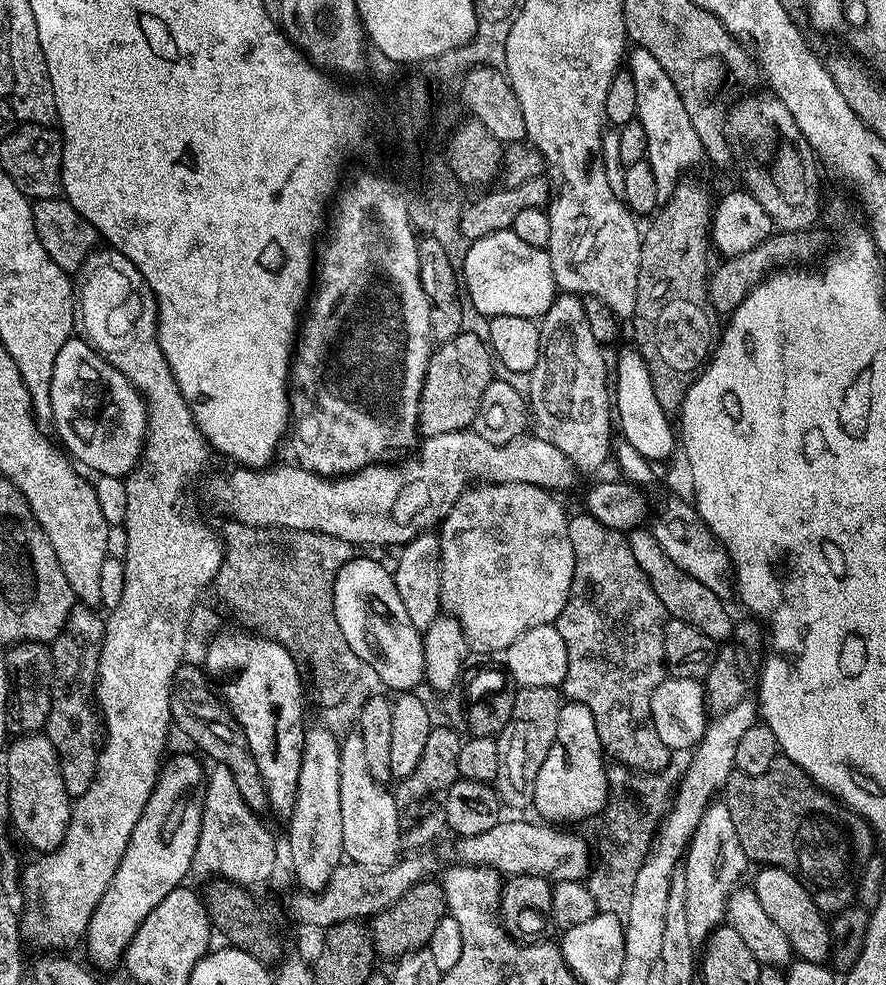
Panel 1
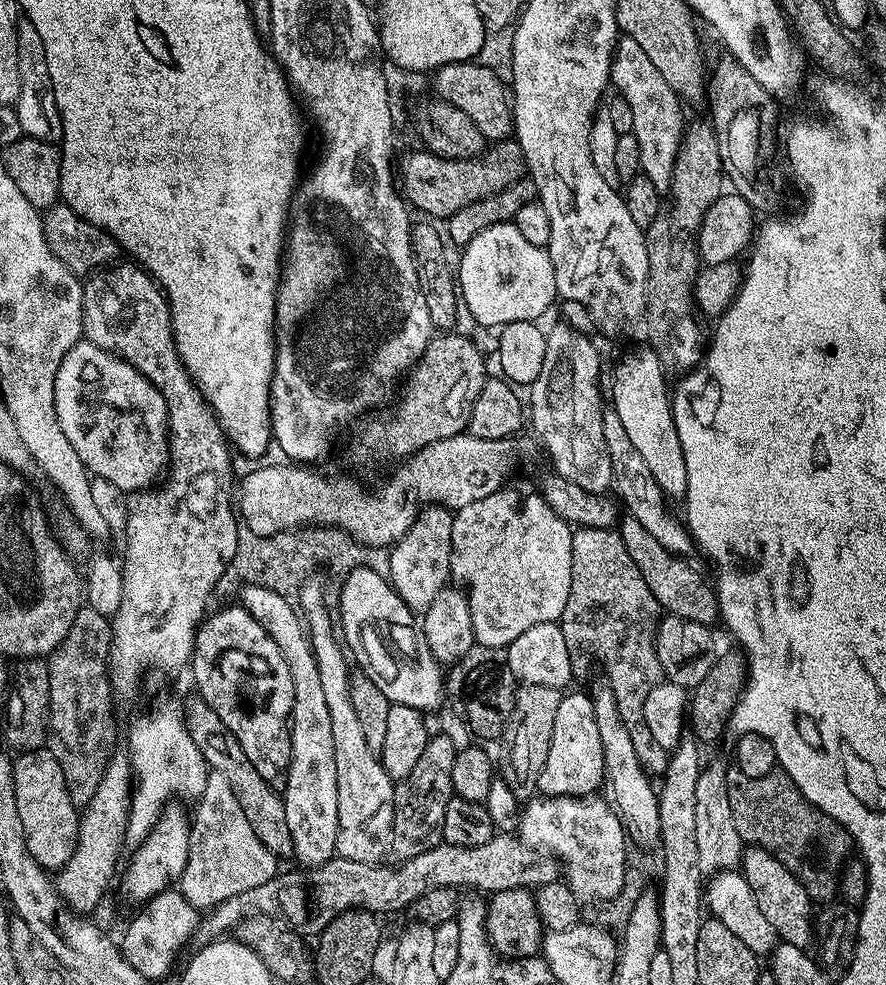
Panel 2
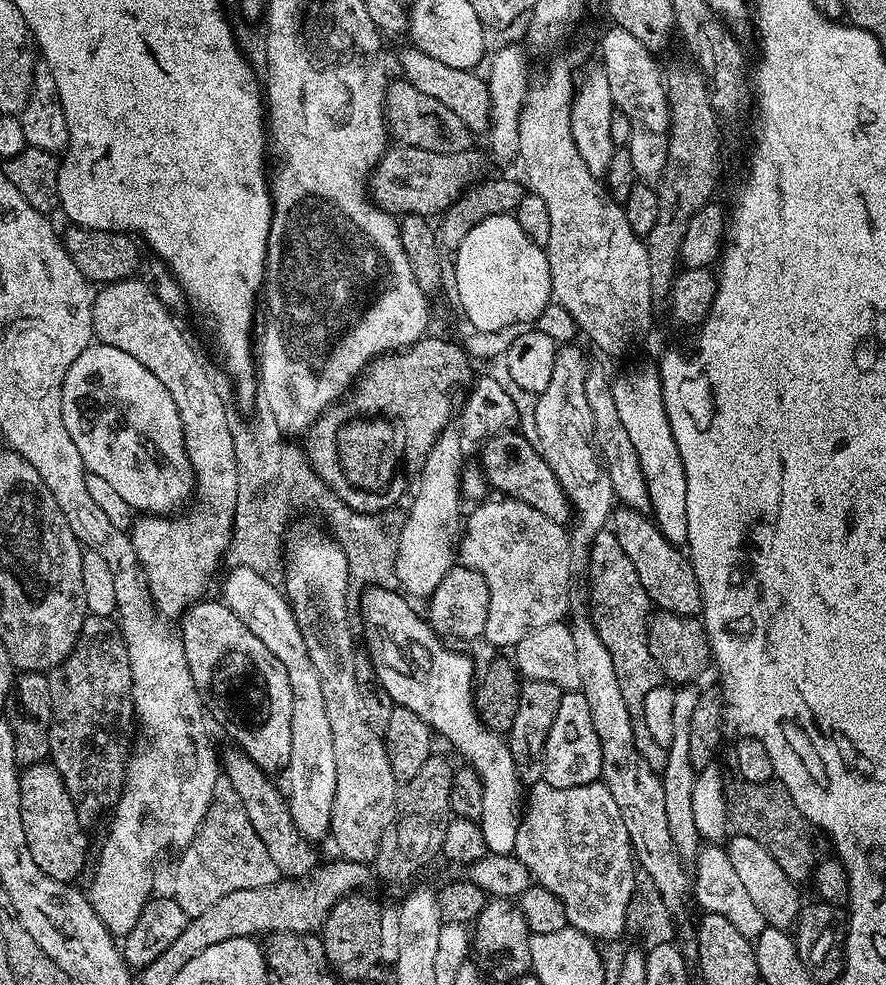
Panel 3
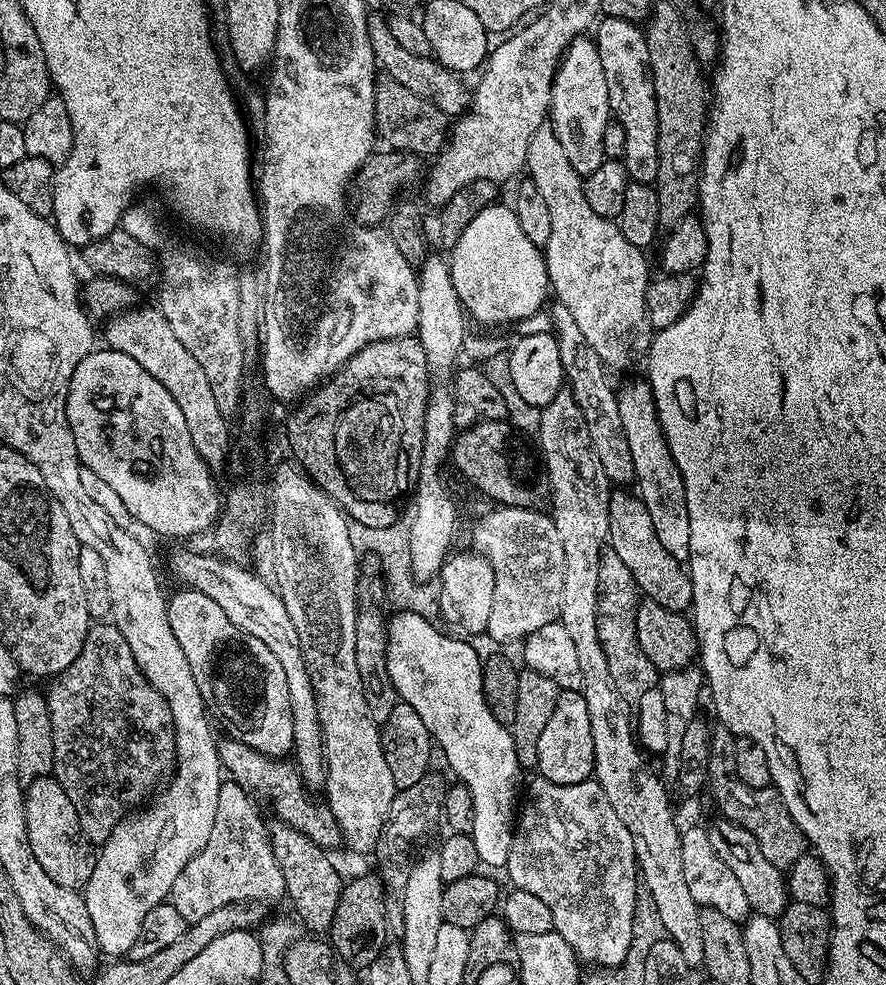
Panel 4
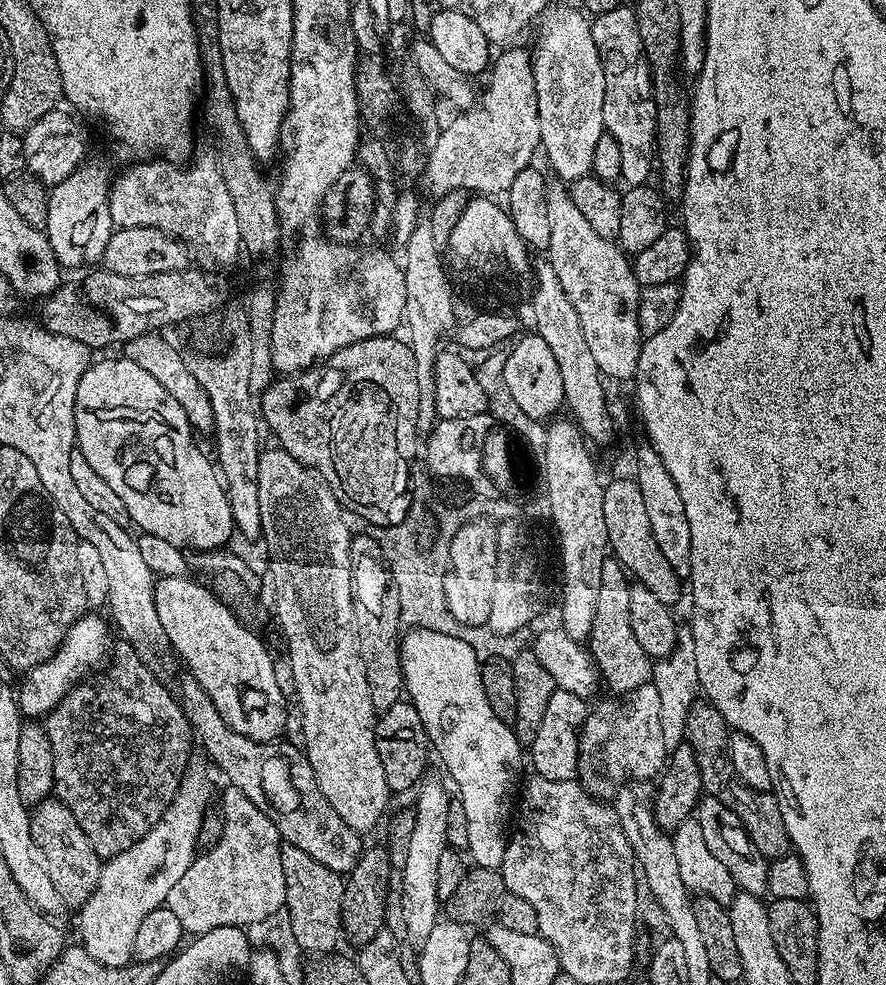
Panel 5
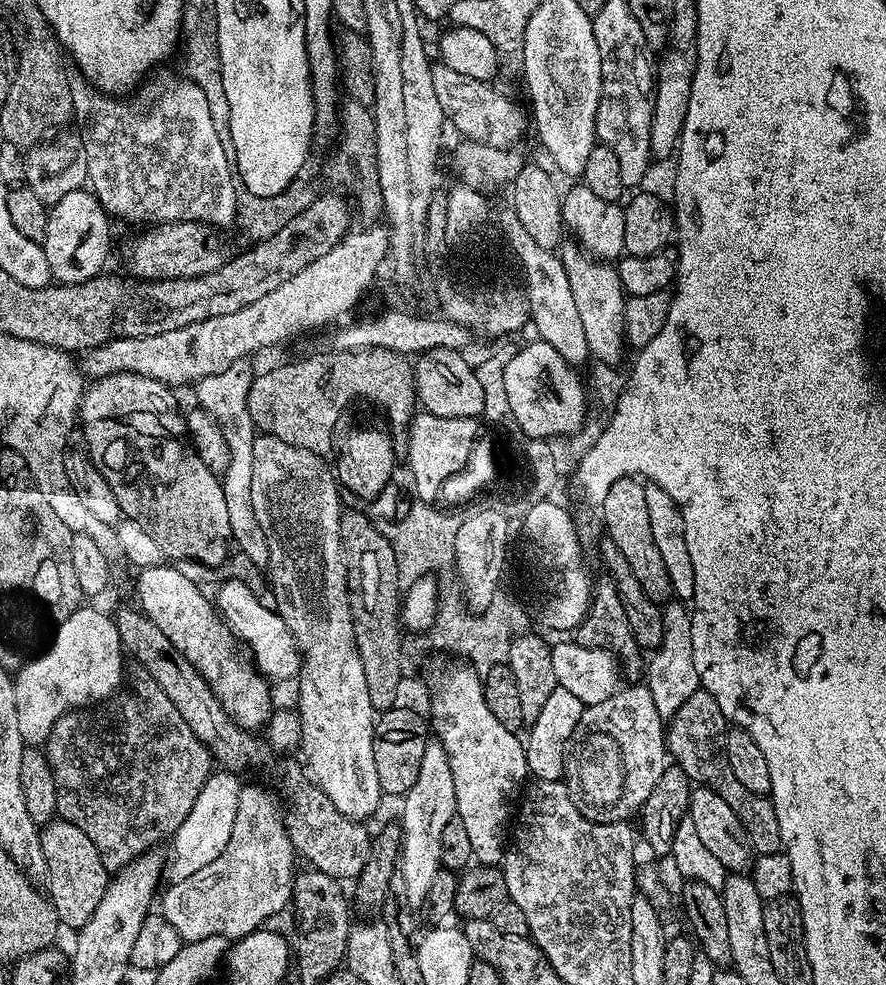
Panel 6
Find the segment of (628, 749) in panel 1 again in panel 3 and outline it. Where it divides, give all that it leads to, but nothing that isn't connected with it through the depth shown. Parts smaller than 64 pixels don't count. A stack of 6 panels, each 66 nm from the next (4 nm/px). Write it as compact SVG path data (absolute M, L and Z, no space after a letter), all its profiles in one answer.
M598 544L590 546L588 551L588 605L586 611L591 616L598 638L606 642L610 658L614 658L614 670L618 674L618 686L622 686L622 698L630 710L634 726L634 738L642 758L658 773L663 773L668 757L668 749L663 744L654 742L650 730L644 721L644 699L650 690L661 687L660 667L654 662L648 645L648 622L654 612L652 599L642 590L638 582L638 573L626 558L622 546L618 544Z

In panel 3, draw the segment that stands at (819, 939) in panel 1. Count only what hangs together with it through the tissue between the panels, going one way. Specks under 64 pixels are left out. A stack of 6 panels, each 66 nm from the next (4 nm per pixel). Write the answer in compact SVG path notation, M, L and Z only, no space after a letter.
M739 834L729 835L726 840L726 851L730 858L730 866L734 866L738 879L744 883L749 897L758 909L758 914L762 914L765 925L769 928L791 929L802 907L800 892L796 889L799 888L797 881L791 880L786 870L778 866L770 850L762 846L762 842L754 842L754 838Z

